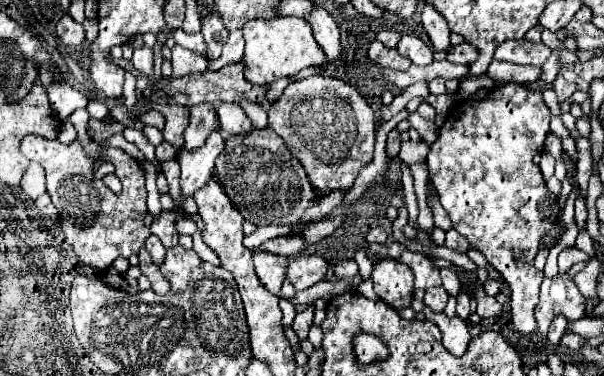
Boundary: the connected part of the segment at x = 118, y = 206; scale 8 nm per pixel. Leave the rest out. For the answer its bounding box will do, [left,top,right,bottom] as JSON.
[21,135,151,269]

